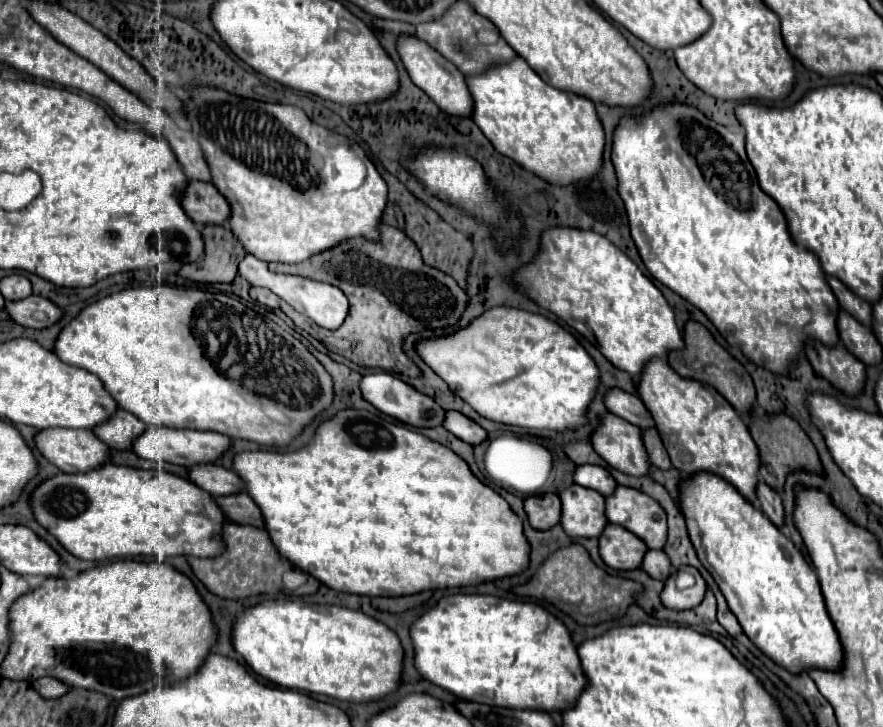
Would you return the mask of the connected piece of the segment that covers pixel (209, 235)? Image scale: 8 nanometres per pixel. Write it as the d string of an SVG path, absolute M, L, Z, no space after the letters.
M208 226L202 228L206 254L200 264L190 264L182 268L182 276L194 282L224 282L232 284L238 276L238 264L246 256L244 246L232 234L230 228L224 226Z

